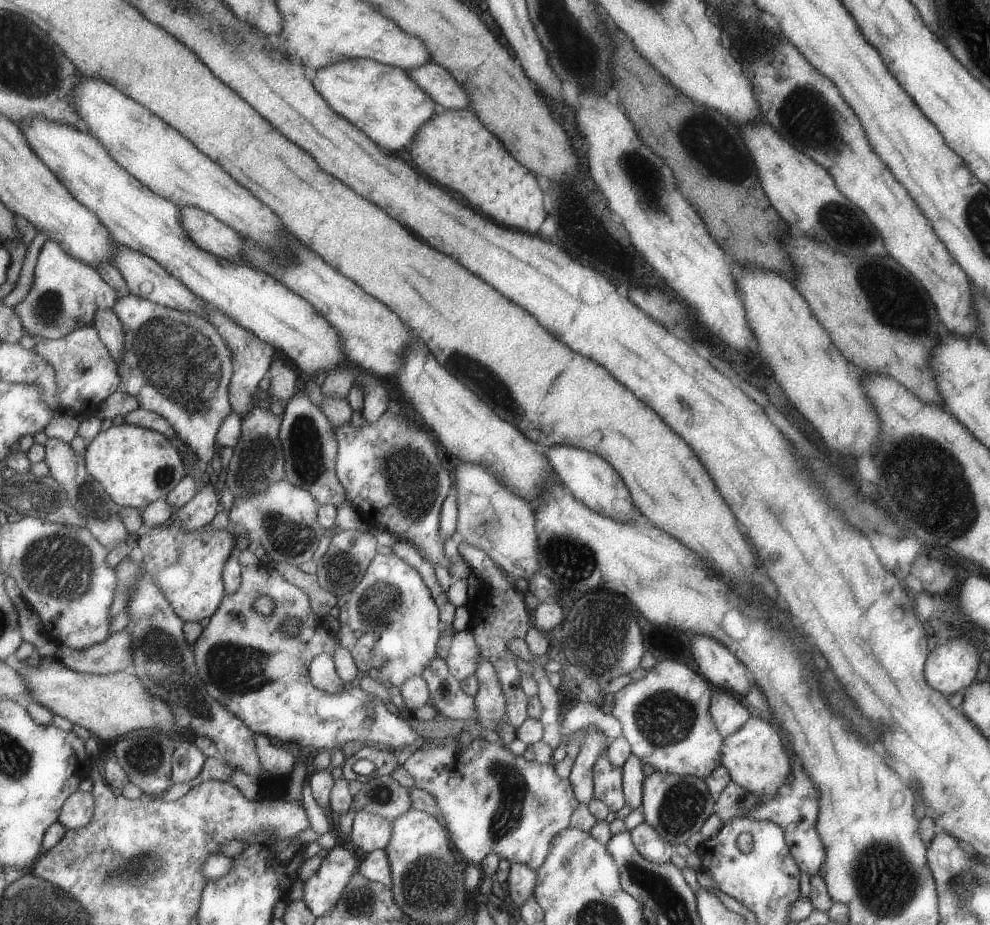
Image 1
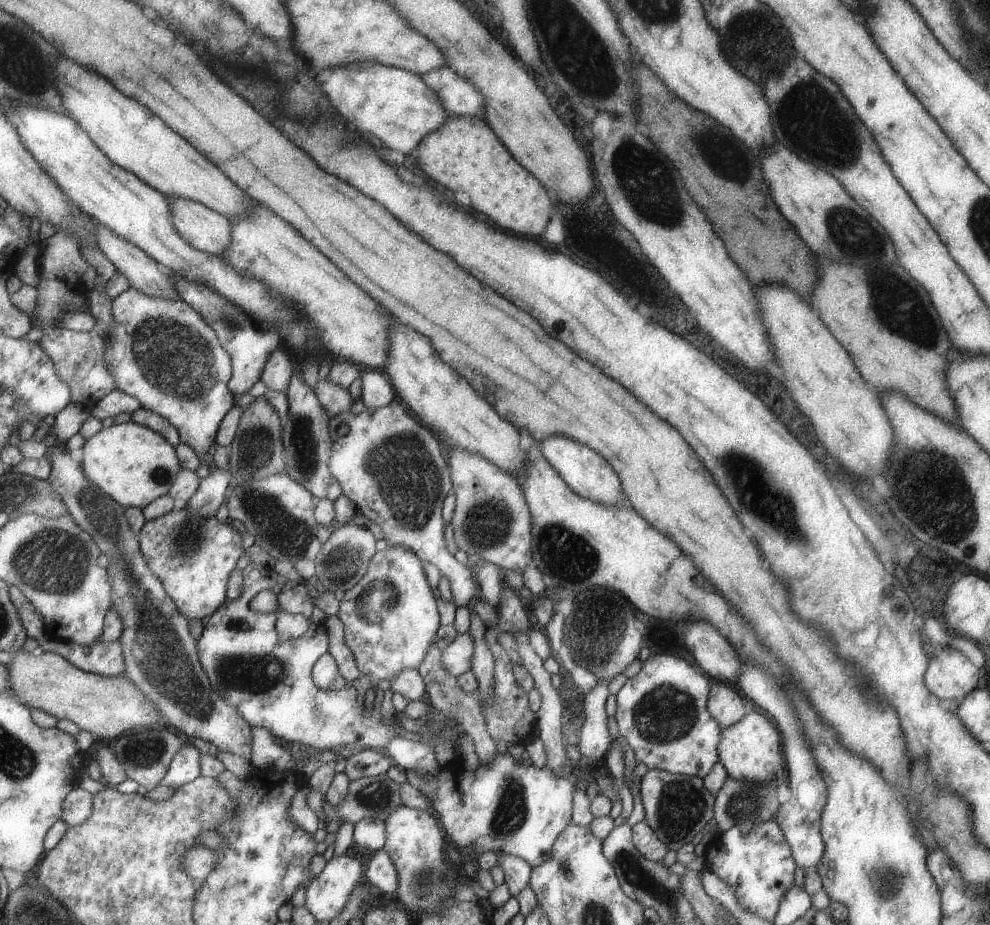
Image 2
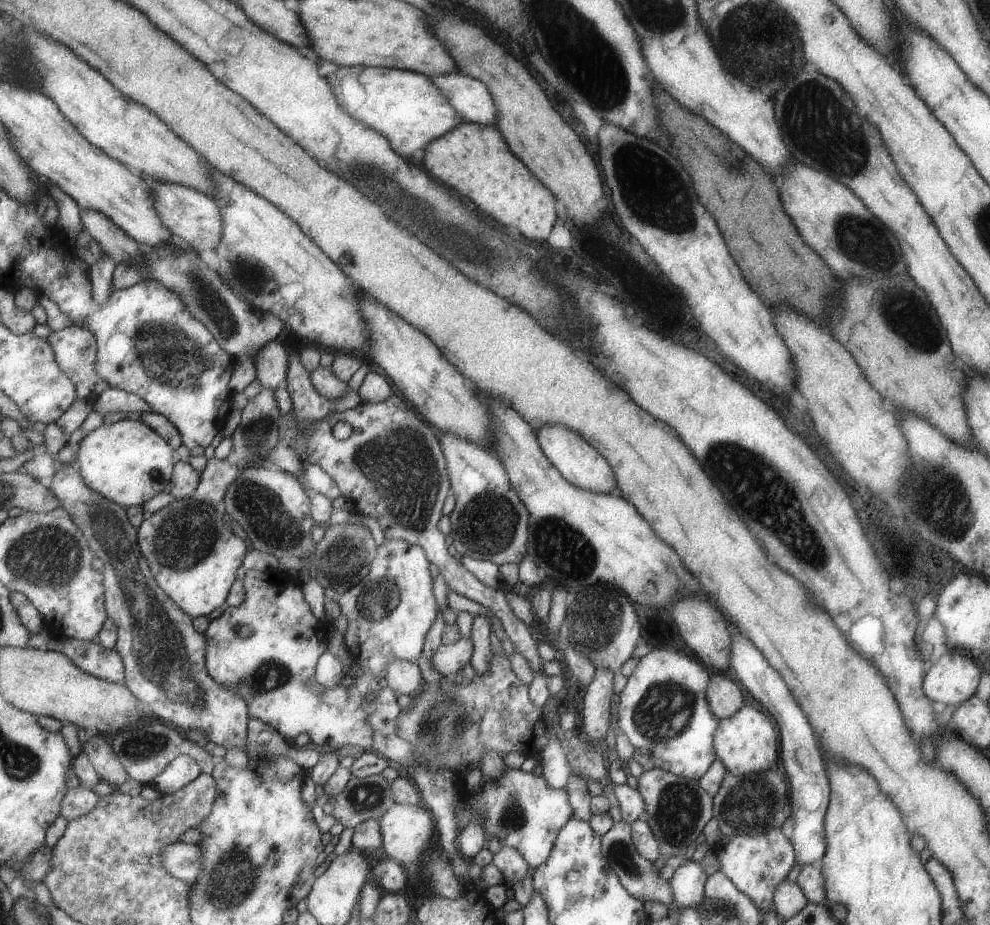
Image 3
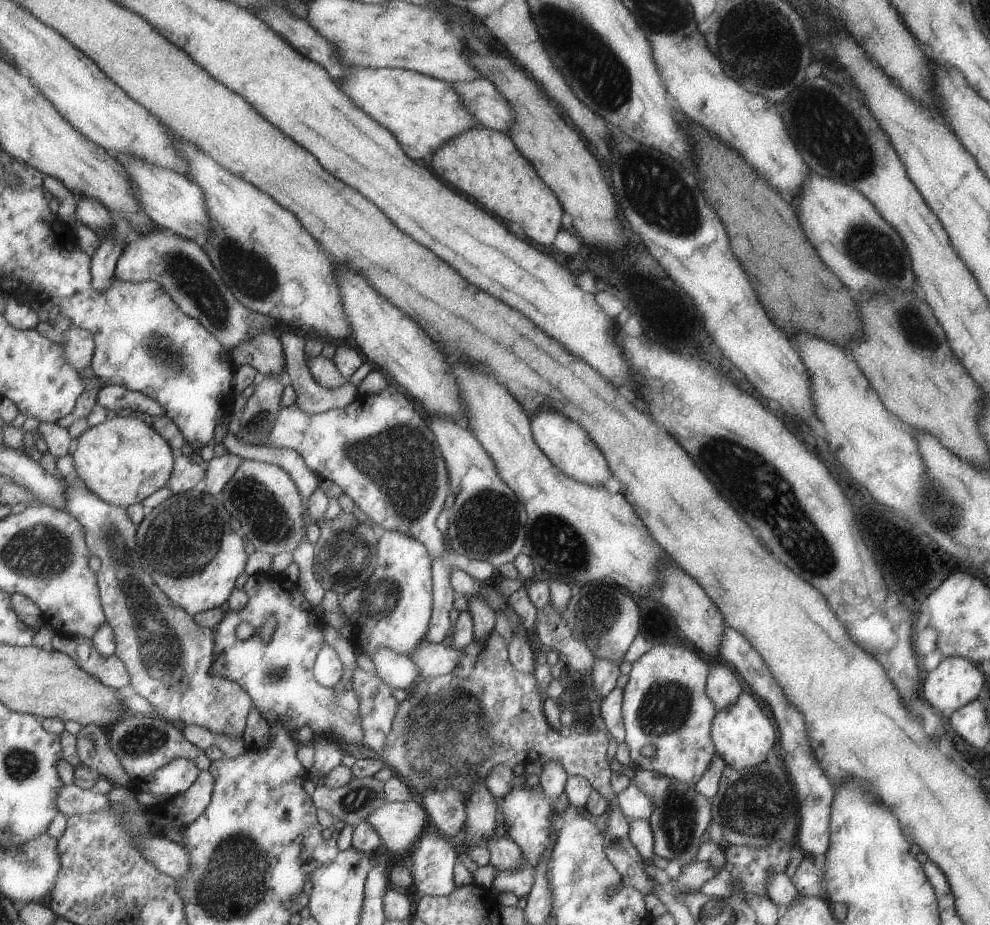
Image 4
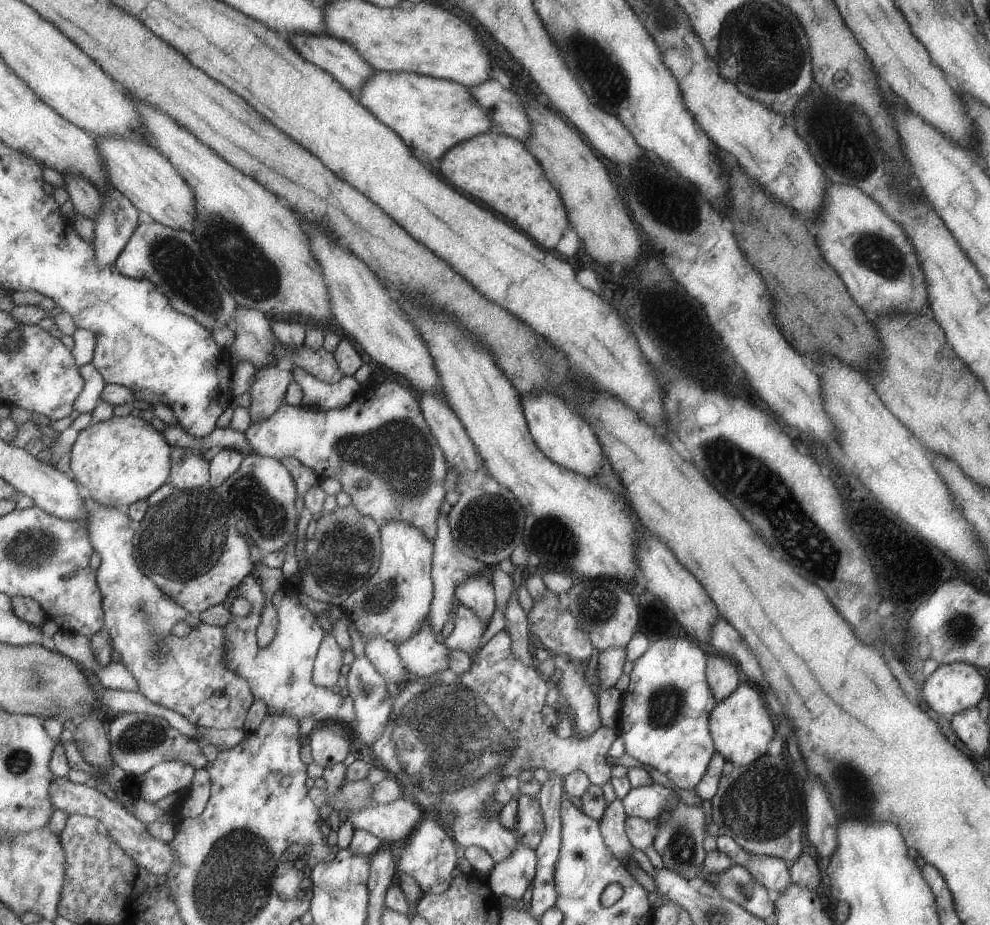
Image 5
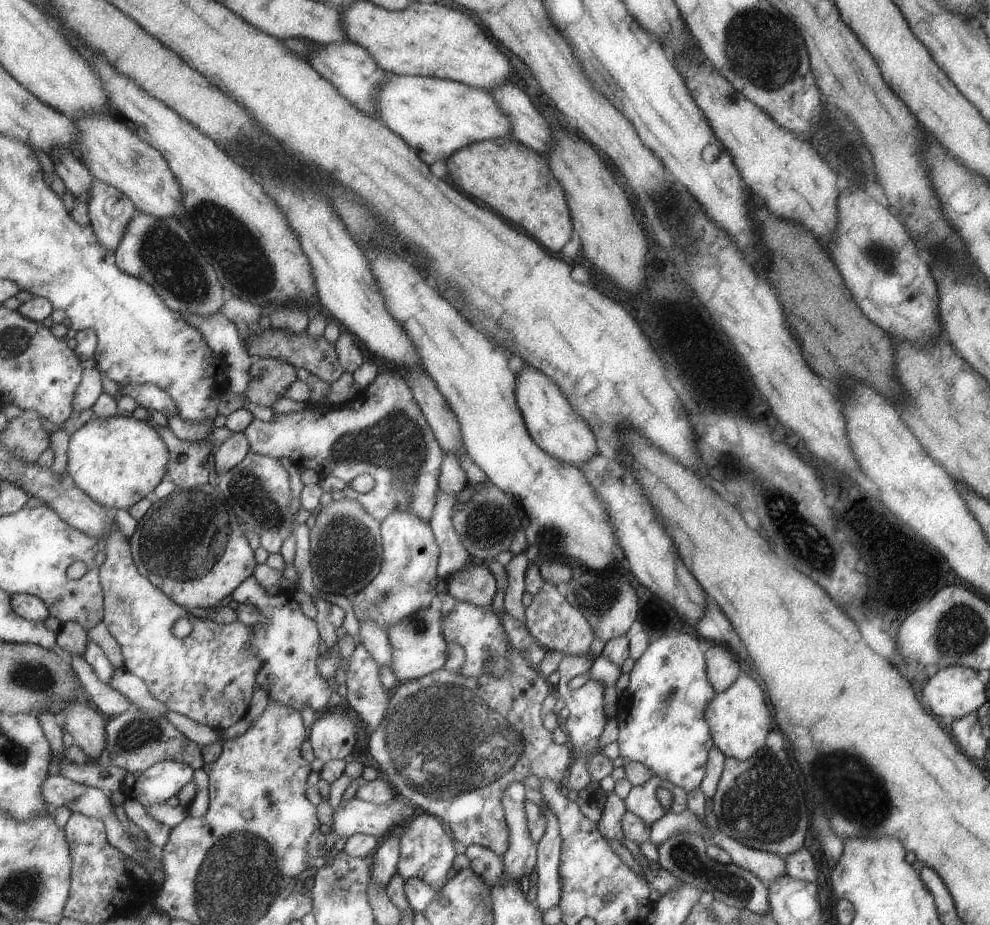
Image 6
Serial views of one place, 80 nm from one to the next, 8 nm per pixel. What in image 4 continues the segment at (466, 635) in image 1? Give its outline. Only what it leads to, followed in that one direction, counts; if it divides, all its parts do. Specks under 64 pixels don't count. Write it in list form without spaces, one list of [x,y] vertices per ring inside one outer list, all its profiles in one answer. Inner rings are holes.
[[[422,640],[421,644],[407,657],[416,664],[420,678],[432,678],[437,675],[449,674],[459,663],[461,655],[471,655],[474,659],[482,650],[482,642],[472,640],[462,649],[453,645],[443,646],[441,643],[429,643]]]

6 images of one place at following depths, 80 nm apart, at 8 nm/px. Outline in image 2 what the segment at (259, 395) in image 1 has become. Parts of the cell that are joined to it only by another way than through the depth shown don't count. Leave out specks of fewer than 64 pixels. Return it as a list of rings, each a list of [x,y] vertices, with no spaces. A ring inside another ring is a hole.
[[[170,272],[170,275],[176,280],[182,300],[187,301],[205,317],[205,320],[217,331],[220,341],[232,356],[234,375],[229,383],[232,391],[234,394],[249,394],[254,384],[262,379],[270,356],[279,349],[281,344],[280,333],[272,329],[263,329],[243,309],[222,297],[220,293],[215,292],[208,285],[193,283],[182,275],[175,275],[173,272]]]

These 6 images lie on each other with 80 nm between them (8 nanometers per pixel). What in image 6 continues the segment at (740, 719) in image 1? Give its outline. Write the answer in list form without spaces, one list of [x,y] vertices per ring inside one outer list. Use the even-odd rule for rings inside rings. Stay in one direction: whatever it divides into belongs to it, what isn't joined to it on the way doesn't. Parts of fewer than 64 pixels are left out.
[[[707,643],[703,647],[706,677],[715,693],[723,692],[739,676],[735,655],[725,647]]]

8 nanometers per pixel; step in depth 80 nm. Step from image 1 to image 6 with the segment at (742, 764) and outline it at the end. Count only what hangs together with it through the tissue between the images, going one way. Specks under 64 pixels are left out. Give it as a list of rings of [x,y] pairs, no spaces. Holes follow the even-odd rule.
[[[739,674],[729,688],[715,693],[705,709],[704,717],[713,744],[724,757],[738,761],[751,758],[765,747],[765,736],[771,730],[771,712],[765,704],[765,696],[759,684],[747,674]]]

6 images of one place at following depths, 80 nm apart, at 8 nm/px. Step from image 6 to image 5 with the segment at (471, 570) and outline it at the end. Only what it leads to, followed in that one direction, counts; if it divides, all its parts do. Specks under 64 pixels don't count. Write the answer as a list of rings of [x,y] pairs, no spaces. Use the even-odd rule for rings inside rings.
[[[489,575],[465,576],[465,580],[461,584],[455,585],[454,598],[457,598],[465,608],[472,610],[484,625],[488,624],[491,614],[495,612]]]

